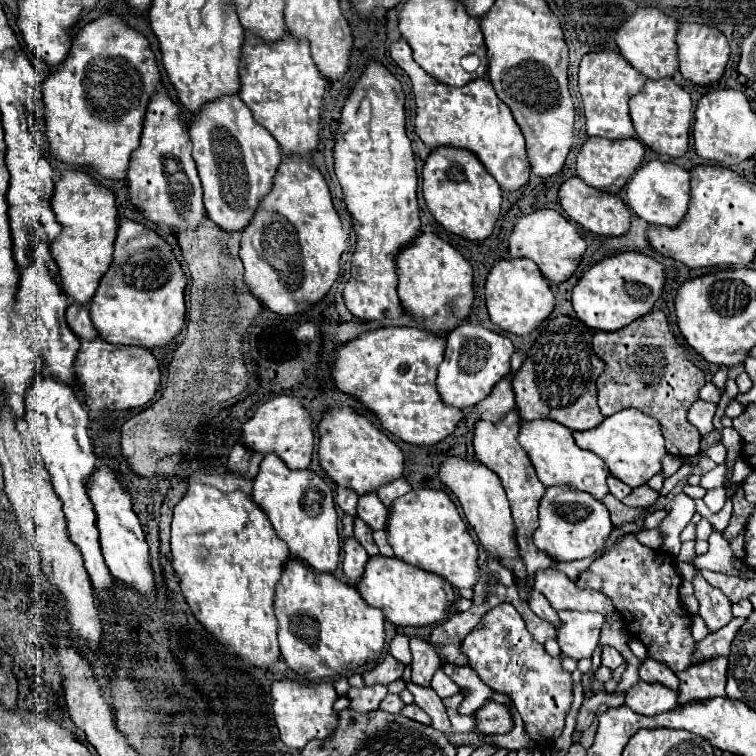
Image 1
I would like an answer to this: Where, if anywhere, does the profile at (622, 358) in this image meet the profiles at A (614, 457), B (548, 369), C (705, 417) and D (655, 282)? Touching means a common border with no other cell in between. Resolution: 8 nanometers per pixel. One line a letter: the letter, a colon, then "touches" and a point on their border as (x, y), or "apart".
A: touches (646, 415)
B: touches (598, 376)
C: touches (692, 423)
D: touches (625, 325)

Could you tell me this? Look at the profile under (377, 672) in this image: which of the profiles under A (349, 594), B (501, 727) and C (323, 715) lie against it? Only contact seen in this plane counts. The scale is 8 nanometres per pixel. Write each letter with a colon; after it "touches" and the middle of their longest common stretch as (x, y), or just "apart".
A: touches (372, 664)
B: apart
C: apart

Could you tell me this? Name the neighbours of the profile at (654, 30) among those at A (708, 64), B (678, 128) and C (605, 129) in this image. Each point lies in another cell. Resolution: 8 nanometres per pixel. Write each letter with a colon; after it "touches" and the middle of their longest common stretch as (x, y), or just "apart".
A: touches (677, 46)
B: touches (660, 78)
C: touches (632, 65)

